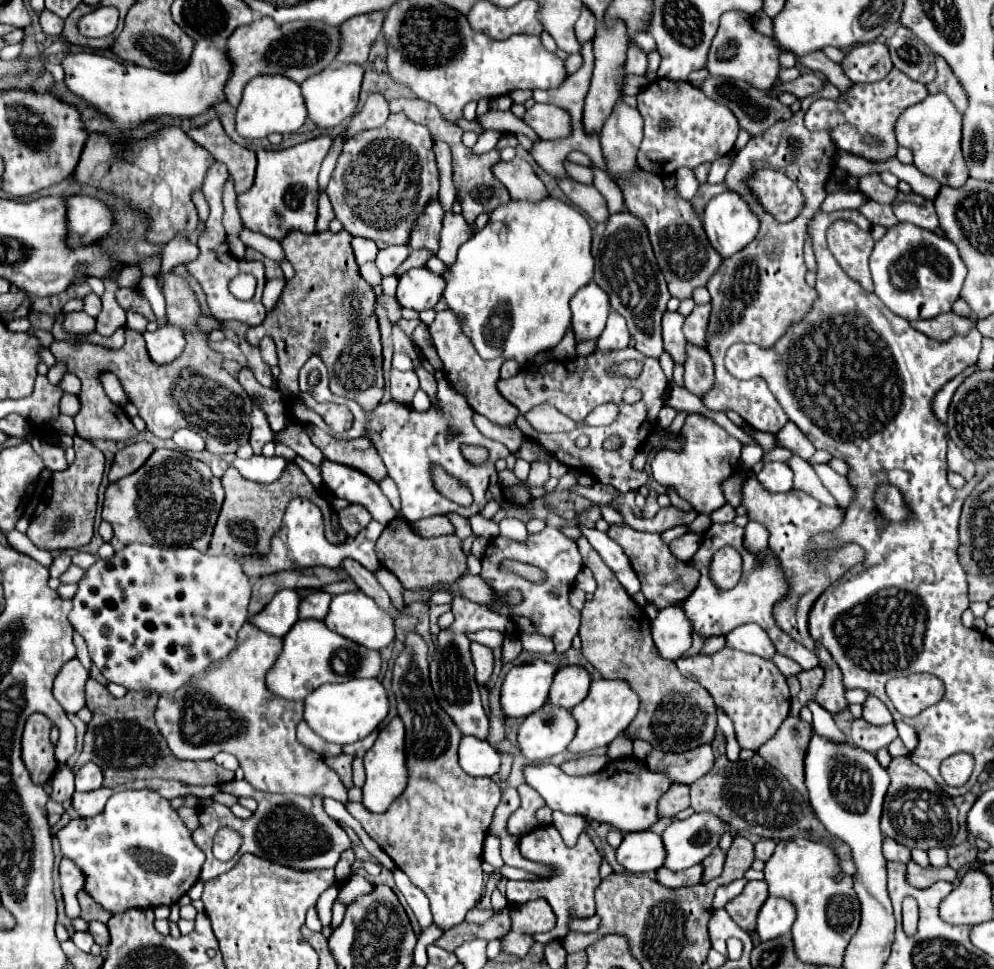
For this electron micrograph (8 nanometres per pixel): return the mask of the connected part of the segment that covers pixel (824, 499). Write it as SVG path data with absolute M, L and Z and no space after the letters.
M794 455L790 461L788 461L790 469L794 471L794 489L796 491L804 491L808 493L810 497L818 499L820 503L824 505L830 505L830 507L838 507L836 501L832 499L832 495L828 495L828 491L824 489L824 485L820 483L818 475L814 473L814 469L808 465L808 461L800 459L798 455Z

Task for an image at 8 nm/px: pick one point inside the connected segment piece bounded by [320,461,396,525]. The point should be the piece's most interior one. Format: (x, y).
(346, 483)

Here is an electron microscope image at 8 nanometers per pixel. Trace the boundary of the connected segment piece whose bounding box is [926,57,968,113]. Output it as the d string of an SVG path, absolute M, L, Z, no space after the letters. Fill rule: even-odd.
M936 57L936 67L938 67L938 75L936 75L936 81L926 85L928 91L930 93L946 93L952 99L952 103L956 105L956 109L960 113L964 113L968 107L968 95L964 93L964 87L960 85L960 81L952 73L950 65L942 57Z

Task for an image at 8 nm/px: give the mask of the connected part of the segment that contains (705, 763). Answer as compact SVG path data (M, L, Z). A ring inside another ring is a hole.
M712 743L700 745L686 753L664 753L652 749L646 757L646 763L654 771L662 771L672 777L674 783L692 785L696 779L704 777L714 767Z

